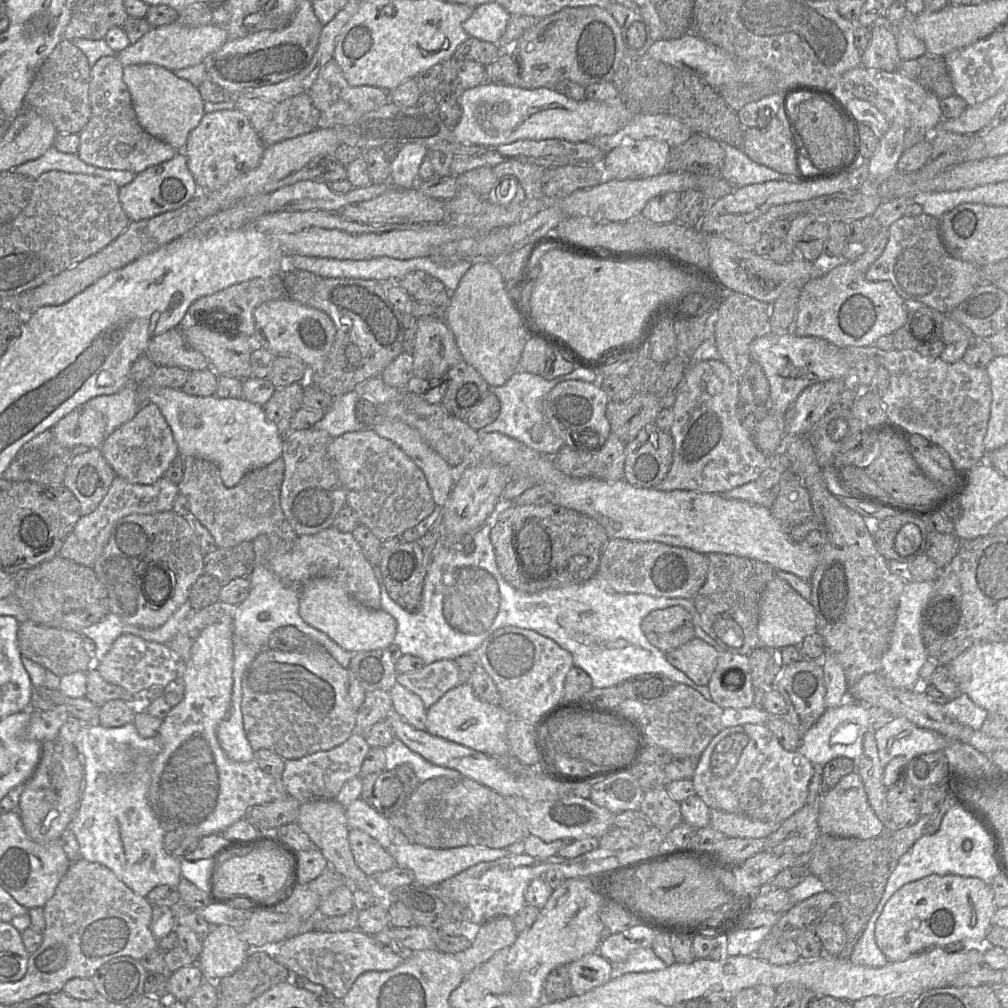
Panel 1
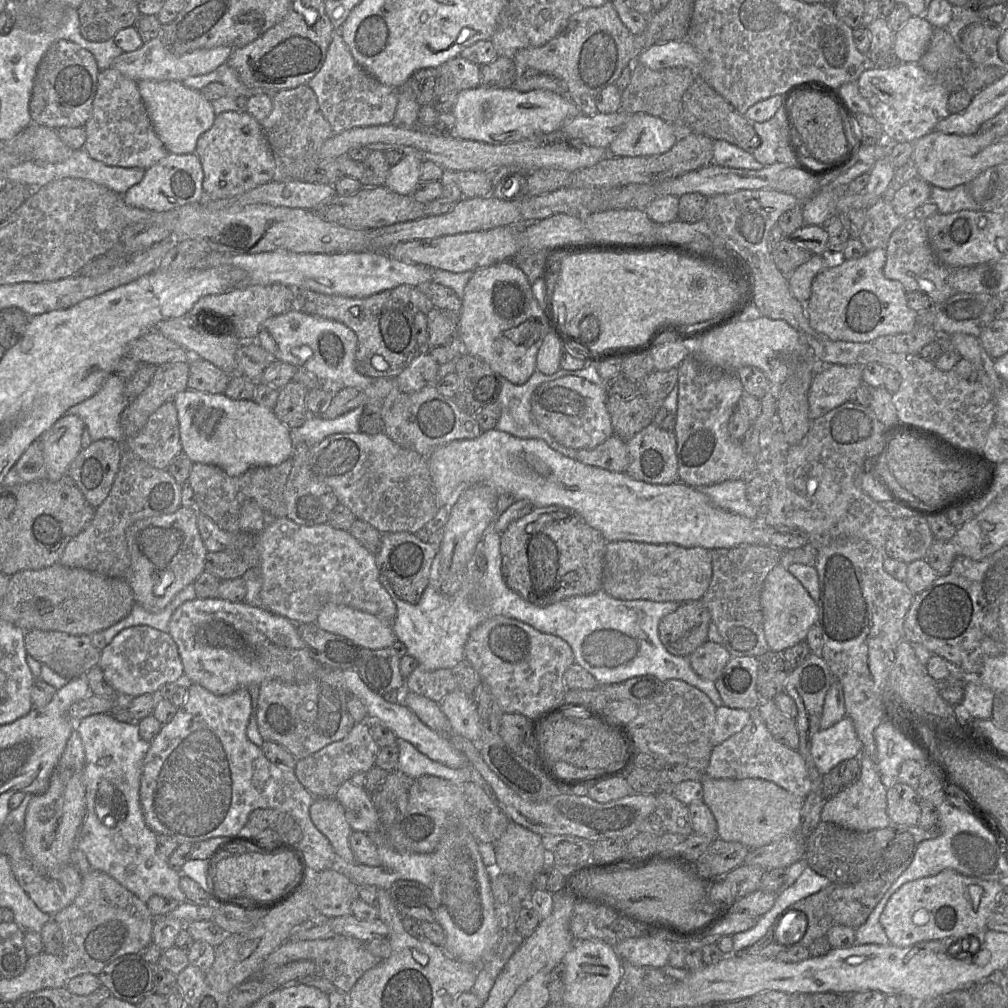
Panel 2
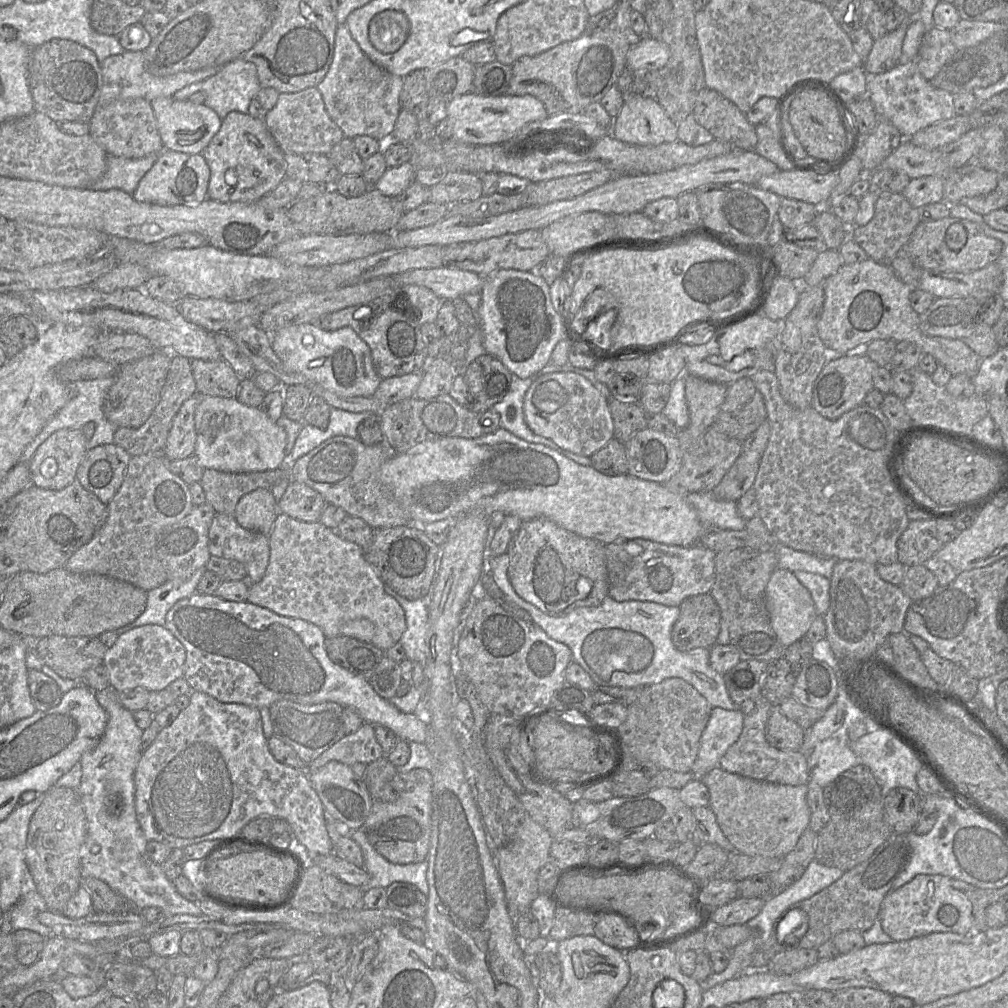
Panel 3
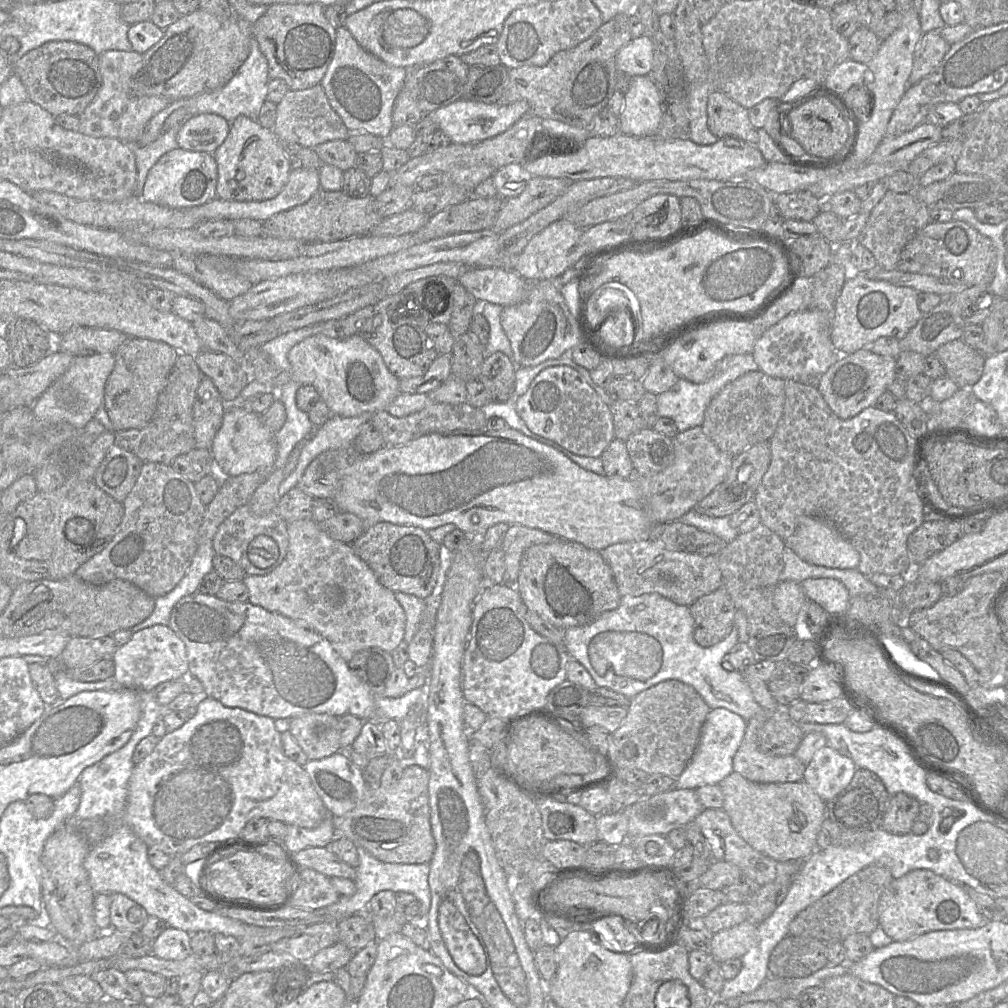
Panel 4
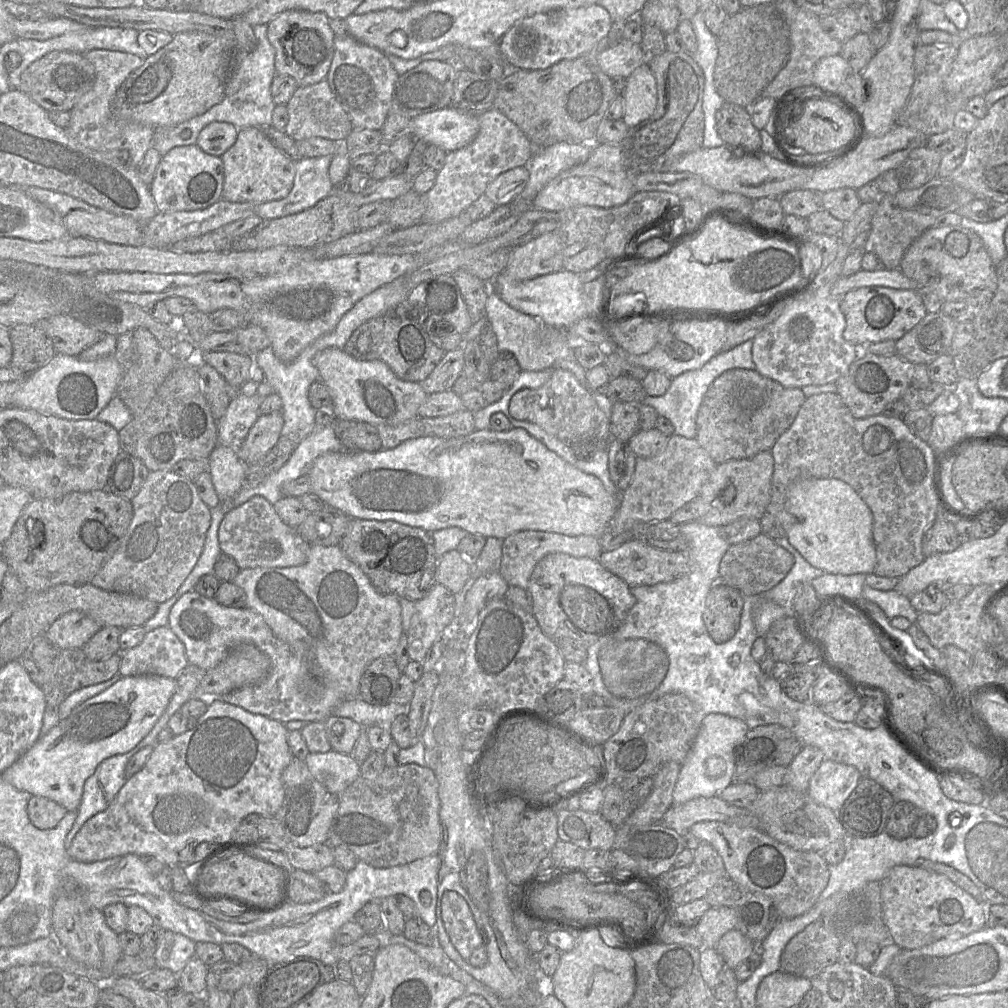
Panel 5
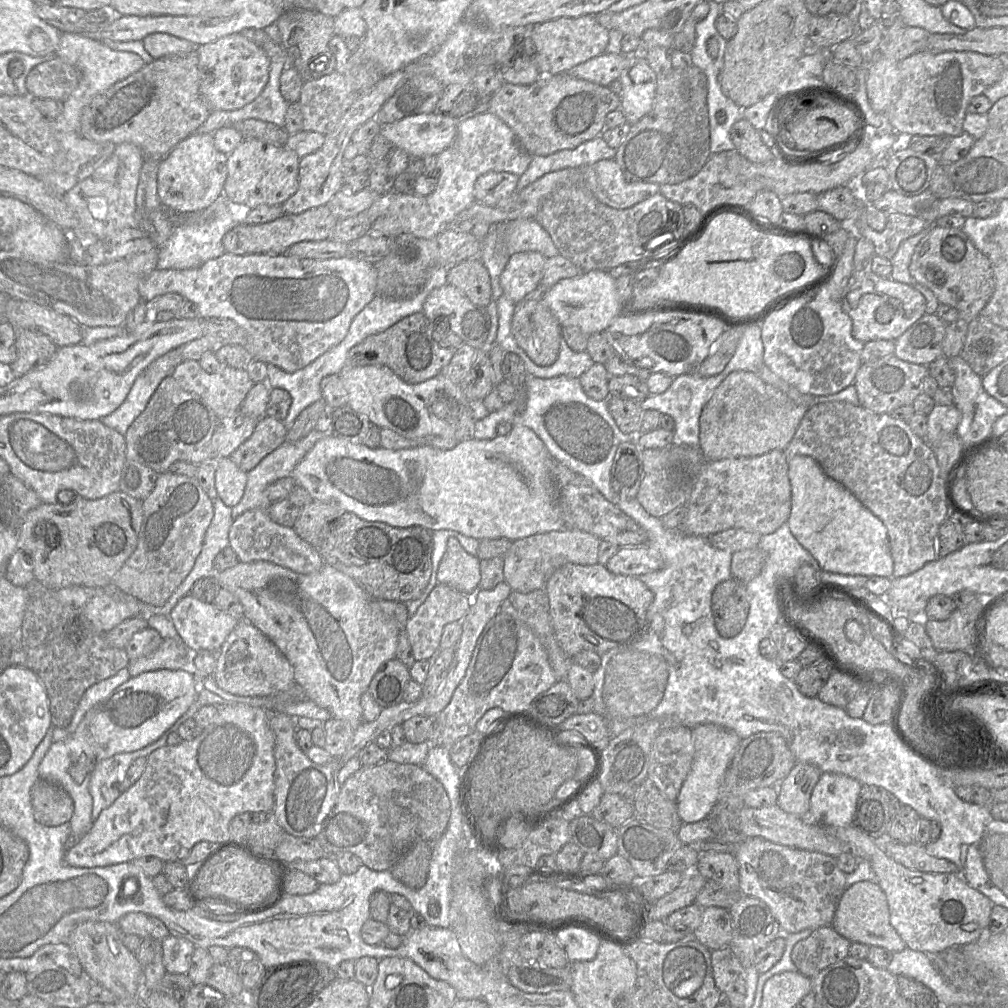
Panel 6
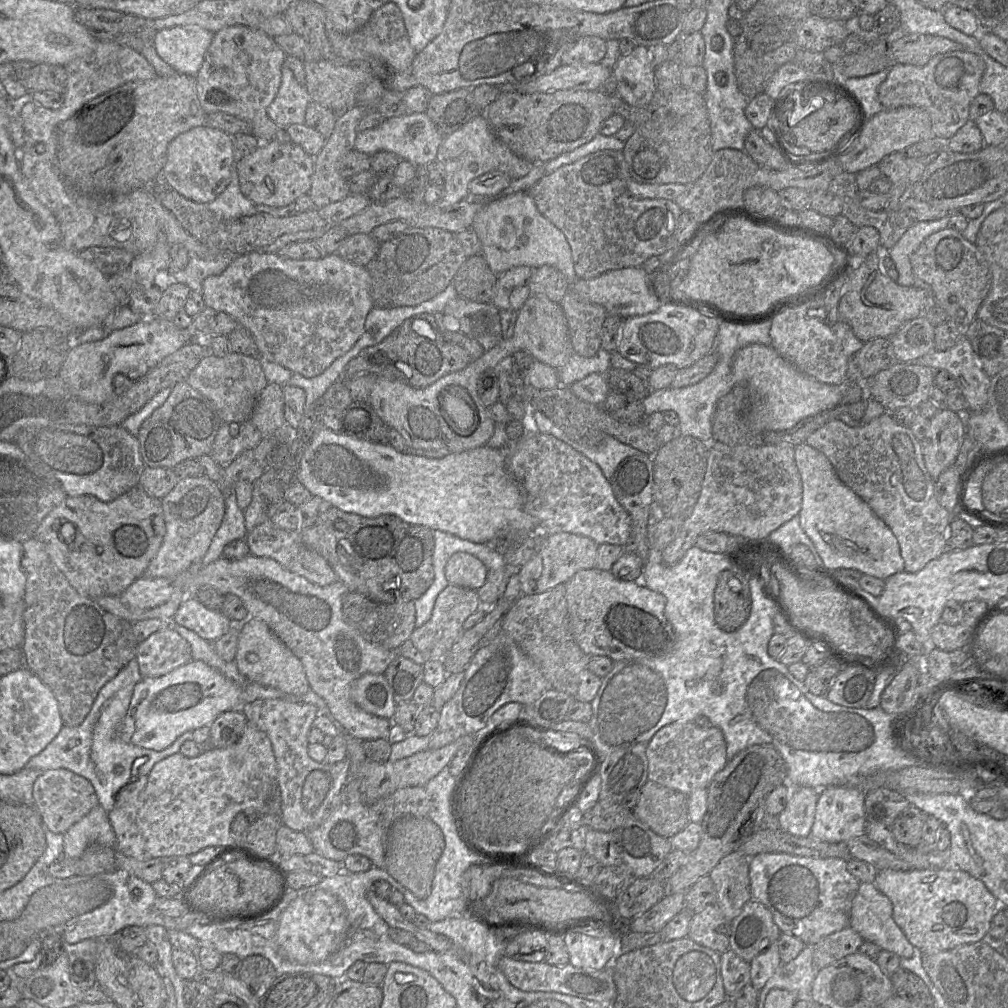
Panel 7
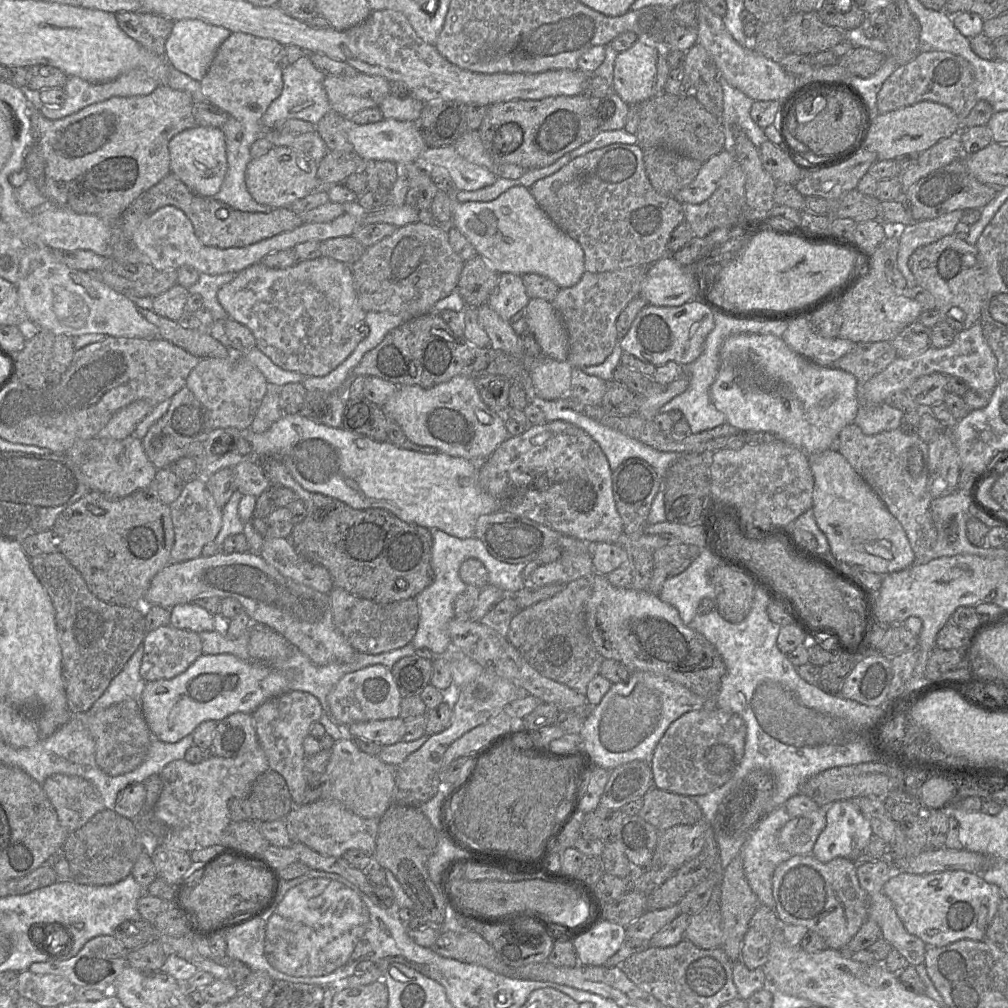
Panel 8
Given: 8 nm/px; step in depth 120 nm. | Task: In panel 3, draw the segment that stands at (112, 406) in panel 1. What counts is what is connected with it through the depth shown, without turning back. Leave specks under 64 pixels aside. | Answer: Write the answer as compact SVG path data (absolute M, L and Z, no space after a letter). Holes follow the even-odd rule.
M115 376L73 382L74 396L47 421L41 431L23 450L19 461L29 463L37 448L54 432L60 429L82 429L87 422L95 424L95 431L90 438L87 438L86 451L99 445L114 443L114 431L118 427L110 423L103 412L104 396L114 382Z

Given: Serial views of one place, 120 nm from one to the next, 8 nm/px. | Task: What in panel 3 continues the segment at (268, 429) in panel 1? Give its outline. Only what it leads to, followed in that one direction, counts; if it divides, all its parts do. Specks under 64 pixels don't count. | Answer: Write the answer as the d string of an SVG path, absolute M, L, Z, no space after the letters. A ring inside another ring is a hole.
M202 396L195 415L196 444L194 456L204 469L228 473L250 473L278 469L285 459L287 434L276 422L256 407L247 406L235 398Z

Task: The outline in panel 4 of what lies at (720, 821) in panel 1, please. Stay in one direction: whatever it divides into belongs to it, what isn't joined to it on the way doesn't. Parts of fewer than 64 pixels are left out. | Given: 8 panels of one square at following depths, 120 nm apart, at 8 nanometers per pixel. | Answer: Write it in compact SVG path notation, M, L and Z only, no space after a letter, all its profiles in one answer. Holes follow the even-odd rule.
M733 771L717 784L724 797L722 809L736 832L756 851L779 862L804 861L817 849L817 835L827 818L826 802L804 781L787 783L755 783Z

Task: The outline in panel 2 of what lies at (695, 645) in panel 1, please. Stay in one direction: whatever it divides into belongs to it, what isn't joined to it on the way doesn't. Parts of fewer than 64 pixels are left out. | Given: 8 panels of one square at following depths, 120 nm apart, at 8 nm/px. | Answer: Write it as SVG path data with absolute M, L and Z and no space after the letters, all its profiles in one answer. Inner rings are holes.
M706 641L688 656L688 660L697 675L715 682L731 657L722 644Z

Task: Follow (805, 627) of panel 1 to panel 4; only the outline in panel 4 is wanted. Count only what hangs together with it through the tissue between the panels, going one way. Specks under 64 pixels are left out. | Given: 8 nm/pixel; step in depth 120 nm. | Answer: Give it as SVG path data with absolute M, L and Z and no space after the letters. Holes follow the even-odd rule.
M784 581L774 586L774 606L781 619L792 628L796 625L806 600L807 597L800 583Z

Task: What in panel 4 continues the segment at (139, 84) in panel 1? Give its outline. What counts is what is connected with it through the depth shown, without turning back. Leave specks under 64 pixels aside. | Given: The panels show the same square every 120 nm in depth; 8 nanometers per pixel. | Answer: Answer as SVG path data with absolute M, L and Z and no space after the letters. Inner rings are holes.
M200 114L187 120L177 134L178 147L213 153L226 139L230 123L217 114Z

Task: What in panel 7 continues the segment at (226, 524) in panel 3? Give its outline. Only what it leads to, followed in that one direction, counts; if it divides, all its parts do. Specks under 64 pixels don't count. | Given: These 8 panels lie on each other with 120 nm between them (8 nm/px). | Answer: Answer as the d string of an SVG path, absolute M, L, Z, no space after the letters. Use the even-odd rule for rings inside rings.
M269 518L248 531L245 541L249 548L249 554L270 558L287 570L306 578L313 584L325 586L338 580L335 572L325 559L304 545L299 532L280 529Z

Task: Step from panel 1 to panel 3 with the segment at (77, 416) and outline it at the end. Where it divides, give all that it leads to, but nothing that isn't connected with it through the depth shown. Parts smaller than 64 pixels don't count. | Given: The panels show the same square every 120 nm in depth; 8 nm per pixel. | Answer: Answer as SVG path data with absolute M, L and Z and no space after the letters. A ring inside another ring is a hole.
M60 429L51 434L28 463L31 483L52 490L70 485L86 453L86 442L82 429Z

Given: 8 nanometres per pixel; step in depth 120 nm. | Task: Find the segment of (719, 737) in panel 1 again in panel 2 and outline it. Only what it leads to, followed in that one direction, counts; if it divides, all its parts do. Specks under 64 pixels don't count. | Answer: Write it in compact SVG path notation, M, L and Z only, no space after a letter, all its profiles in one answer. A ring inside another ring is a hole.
M758 707L748 711L751 718L747 725L740 732L713 747L704 774L716 779L761 778L805 798L811 792L811 780L803 757L798 750L786 747L773 737Z

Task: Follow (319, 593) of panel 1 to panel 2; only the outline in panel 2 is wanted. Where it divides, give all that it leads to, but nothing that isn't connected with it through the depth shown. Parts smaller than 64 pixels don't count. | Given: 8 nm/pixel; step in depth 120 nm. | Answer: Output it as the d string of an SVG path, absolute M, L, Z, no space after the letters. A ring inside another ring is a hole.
M326 605L315 624L322 630L346 637L369 650L390 648L396 641L391 624L345 605Z

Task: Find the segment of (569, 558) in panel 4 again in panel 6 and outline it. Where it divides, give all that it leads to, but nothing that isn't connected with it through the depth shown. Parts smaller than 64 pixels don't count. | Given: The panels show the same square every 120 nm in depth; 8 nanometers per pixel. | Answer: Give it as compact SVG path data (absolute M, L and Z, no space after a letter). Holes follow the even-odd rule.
M598 563L565 564L551 575L543 589L549 598L550 617L556 639L570 657L584 650L603 655L618 646L638 642L648 630L647 610L653 602L654 594L638 577L614 574Z

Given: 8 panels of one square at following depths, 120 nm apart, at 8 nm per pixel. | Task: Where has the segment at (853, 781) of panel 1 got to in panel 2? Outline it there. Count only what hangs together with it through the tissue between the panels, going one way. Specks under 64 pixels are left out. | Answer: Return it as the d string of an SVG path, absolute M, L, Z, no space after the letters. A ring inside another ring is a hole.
M863 745L859 759L861 763L859 779L832 798L826 799L821 812L821 821L832 822L841 827L861 832L887 828L892 825L887 811L888 788L882 781L878 765L863 753Z

